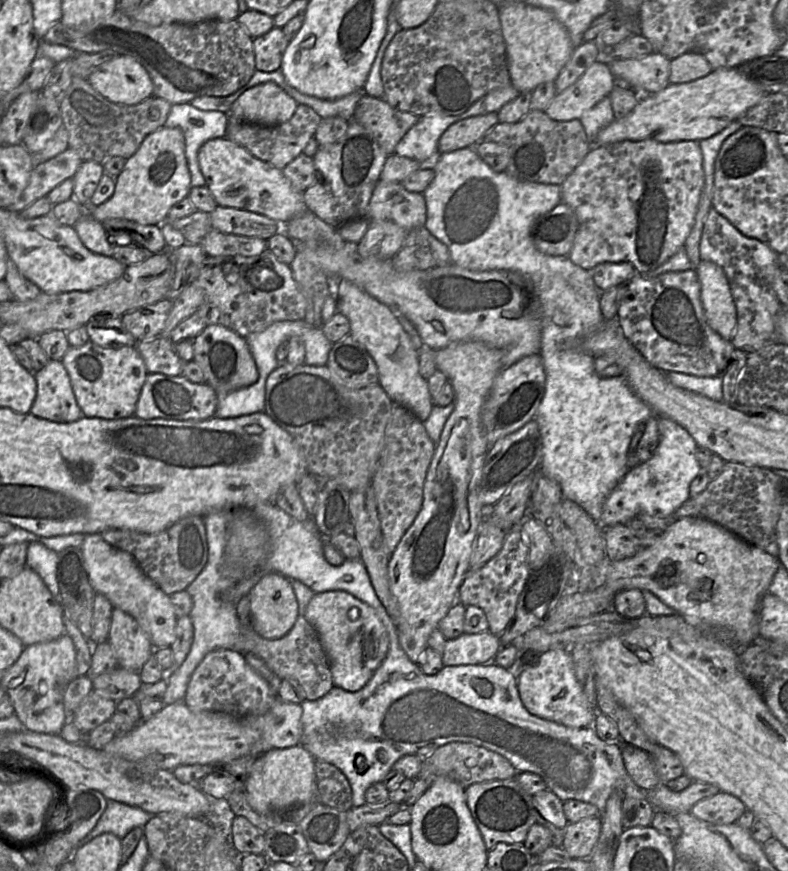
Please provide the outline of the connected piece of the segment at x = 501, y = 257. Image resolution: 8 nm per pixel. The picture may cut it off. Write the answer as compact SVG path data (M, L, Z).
M508 85L504 88L499 88L487 93L474 102L463 113L457 115L447 115L441 113L423 115L419 117L418 121L401 138L394 149L394 153L398 156L416 160L422 164L431 164L430 167L434 170L435 177L423 192L427 208L427 219L425 226L434 237L448 247L453 264L471 271L507 270L518 272L528 276L533 281L537 289L542 306L542 337L541 349L539 353L542 357L542 362L546 373L545 393L535 417L542 440L542 459L539 467L540 473L556 481L562 490L563 496L581 506L589 514L589 516L595 522L601 524L602 527L627 524L643 512L654 517L669 517L690 498L690 484L702 469L696 459L696 449L698 446L688 431L678 423L667 417L659 417L658 429L660 434L660 442L653 457L633 469L629 469L627 467L627 454L630 451L632 436L641 425L644 427L645 422L653 415L653 412L651 408L632 391L623 375L610 378L600 377L595 371L595 358L586 352L581 345L581 342L584 339L598 331L603 326L604 321L606 321L600 310L601 291L595 285L592 272L574 264L569 256L550 256L541 253L535 247L530 236L530 228L533 221L539 216L554 209L562 201L561 185L522 182L511 177L507 172L495 172L480 158L477 151L473 148L462 148L452 152L441 154L438 153L439 138L450 125L469 117L484 115L490 112L498 112L505 104L515 99L519 94L520 93L512 85Z

